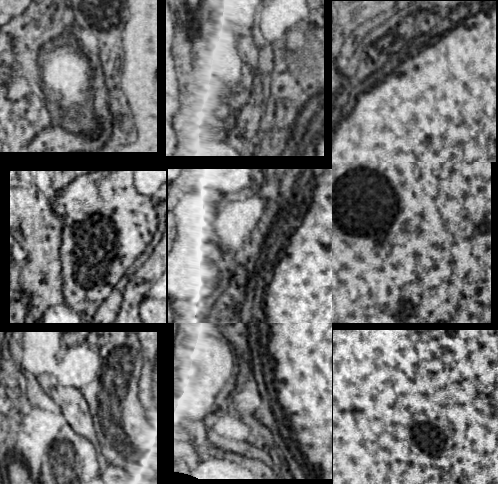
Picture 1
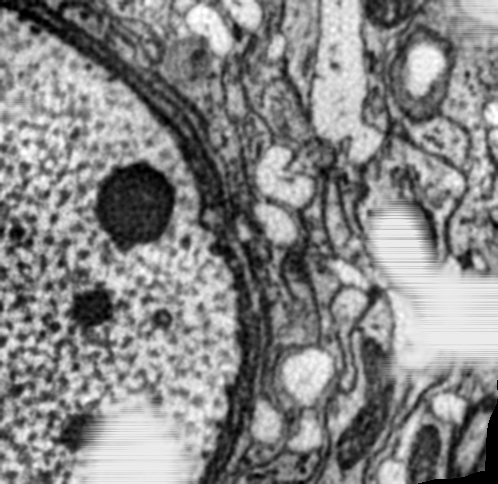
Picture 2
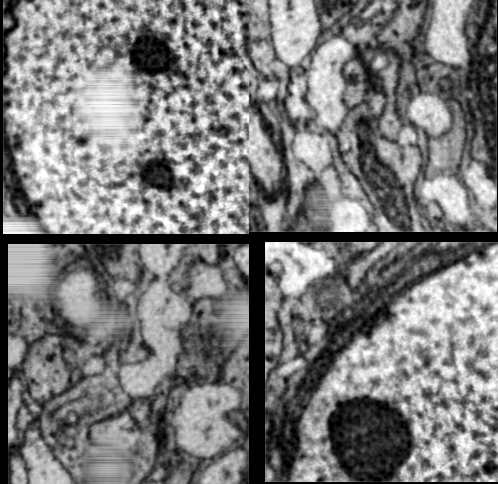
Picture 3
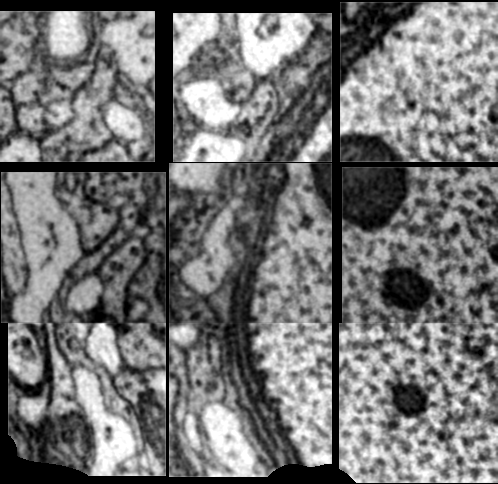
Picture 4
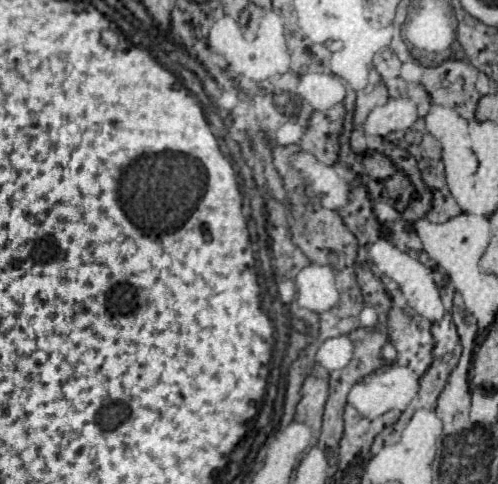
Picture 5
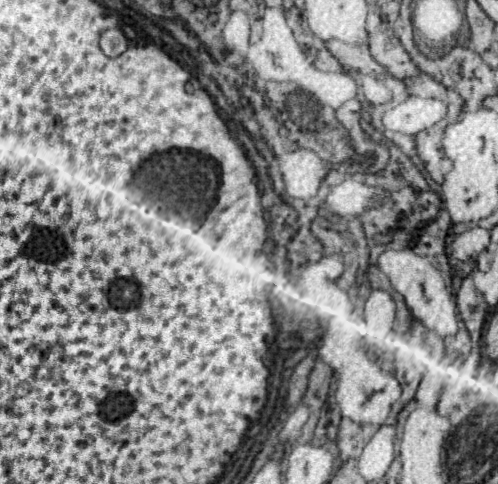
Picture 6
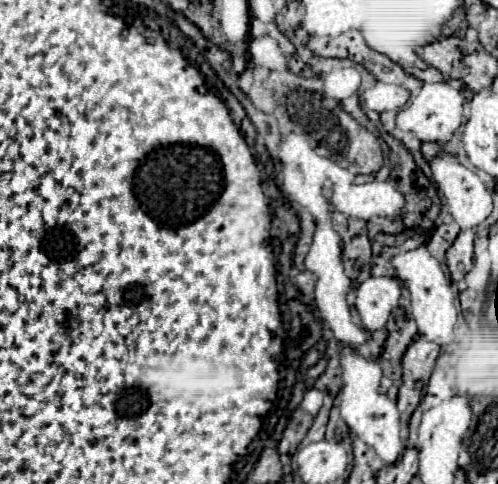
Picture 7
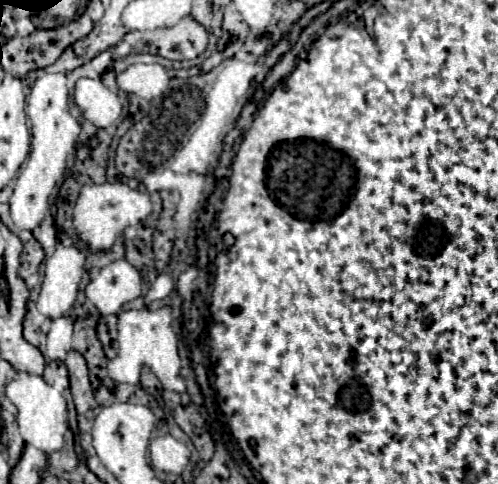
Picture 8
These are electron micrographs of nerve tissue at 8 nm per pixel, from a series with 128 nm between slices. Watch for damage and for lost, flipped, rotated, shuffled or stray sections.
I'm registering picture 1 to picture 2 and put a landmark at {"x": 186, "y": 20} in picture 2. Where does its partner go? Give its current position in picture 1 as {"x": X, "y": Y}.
{"x": 303, "y": 9}

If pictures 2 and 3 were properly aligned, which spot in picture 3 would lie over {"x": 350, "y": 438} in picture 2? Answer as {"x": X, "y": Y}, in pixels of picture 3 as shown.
{"x": 394, "y": 185}

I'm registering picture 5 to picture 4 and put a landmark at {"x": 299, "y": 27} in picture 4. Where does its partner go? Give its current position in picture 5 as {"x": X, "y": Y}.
{"x": 213, "y": 34}

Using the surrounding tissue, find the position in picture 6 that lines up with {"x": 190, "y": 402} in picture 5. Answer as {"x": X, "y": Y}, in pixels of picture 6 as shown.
{"x": 185, "y": 400}

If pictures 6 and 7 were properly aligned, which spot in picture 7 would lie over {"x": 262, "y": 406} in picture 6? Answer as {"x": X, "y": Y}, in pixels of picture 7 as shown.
{"x": 267, "y": 408}

